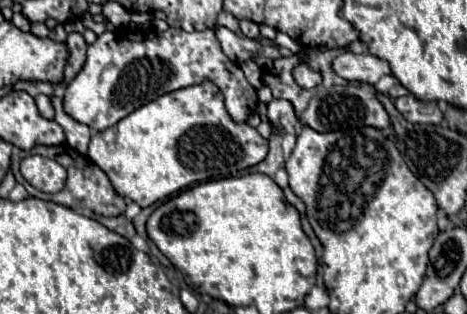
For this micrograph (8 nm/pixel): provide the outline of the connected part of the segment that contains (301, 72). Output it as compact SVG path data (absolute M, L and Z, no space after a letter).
M298 65L294 69L294 77L296 77L296 83L302 85L302 87L306 87L306 89L316 87L320 83L320 79L322 79L320 73L316 73L316 71L312 71L312 69L304 67L304 65Z

